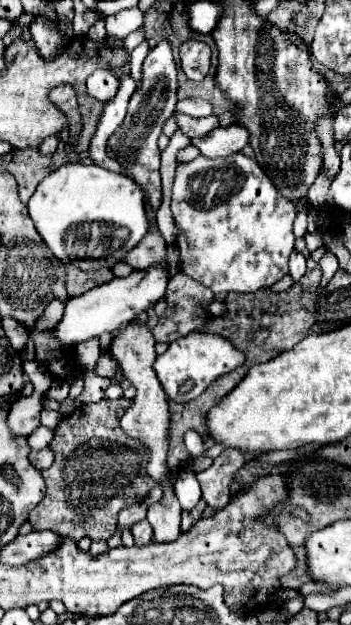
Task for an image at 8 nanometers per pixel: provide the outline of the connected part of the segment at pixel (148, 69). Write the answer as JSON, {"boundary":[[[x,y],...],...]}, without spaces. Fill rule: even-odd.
{"boundary":[[[168,41],[158,43],[154,49],[150,49],[148,57],[142,65],[142,83],[136,87],[134,95],[128,103],[128,113],[124,123],[110,135],[108,145],[116,155],[116,161],[122,165],[128,177],[132,177],[148,195],[148,203],[152,211],[156,213],[162,205],[162,181],[160,181],[160,149],[158,149],[158,137],[162,133],[162,123],[172,115],[176,105],[176,65],[172,59],[172,47]]]}

